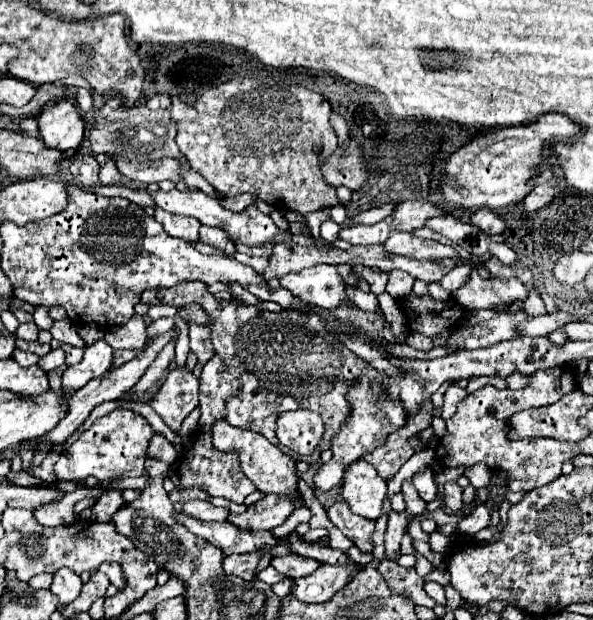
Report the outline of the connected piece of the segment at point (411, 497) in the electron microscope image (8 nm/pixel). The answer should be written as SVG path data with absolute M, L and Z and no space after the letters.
M409 479L409 481L405 481L405 485L402 485L401 493L403 497L405 497L407 513L411 513L411 515L421 515L421 513L425 511L427 503L419 497L419 493L417 493L417 491L413 491L413 483L411 483L411 479Z

